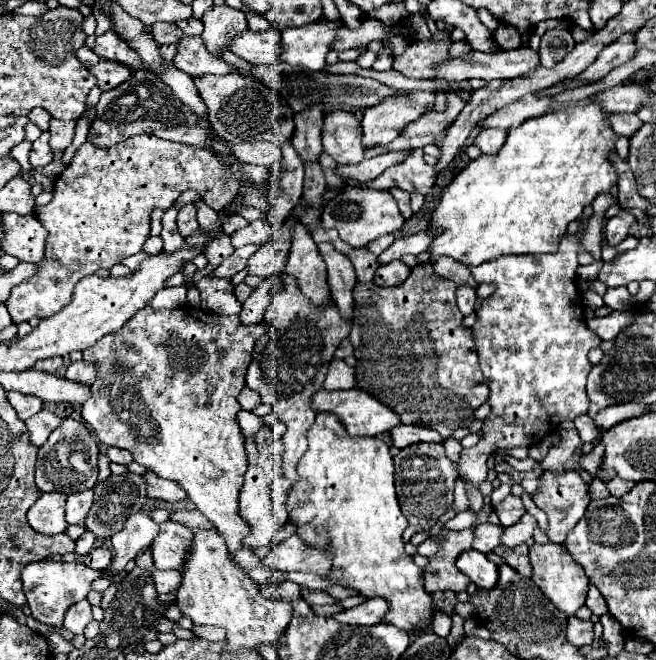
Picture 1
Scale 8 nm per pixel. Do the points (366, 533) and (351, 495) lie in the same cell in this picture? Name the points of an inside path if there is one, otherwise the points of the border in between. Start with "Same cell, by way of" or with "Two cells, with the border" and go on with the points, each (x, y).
Same cell, by way of (357, 506)

